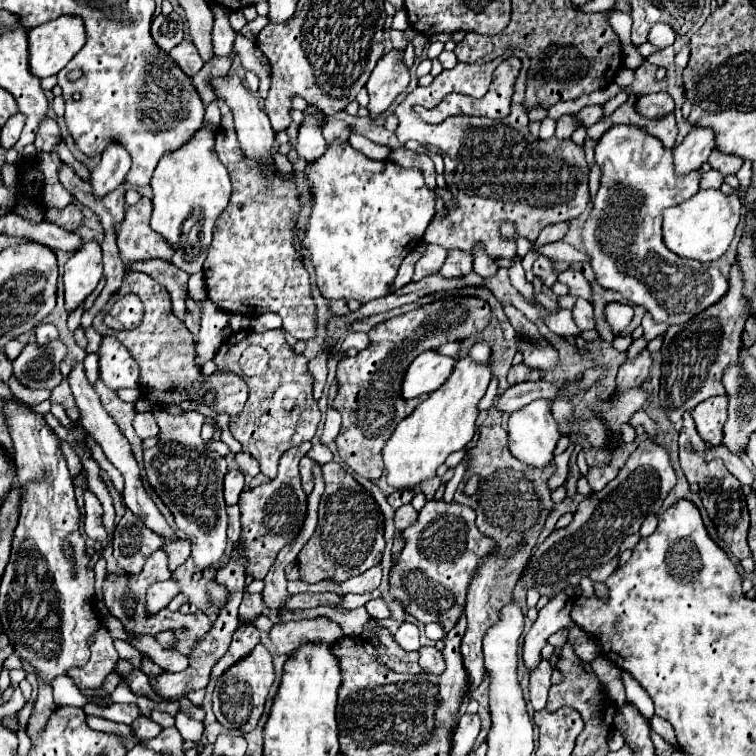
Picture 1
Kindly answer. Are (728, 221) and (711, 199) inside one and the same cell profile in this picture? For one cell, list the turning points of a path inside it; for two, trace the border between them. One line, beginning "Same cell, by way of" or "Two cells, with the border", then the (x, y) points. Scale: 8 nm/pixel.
Same cell, by way of (712, 215)

